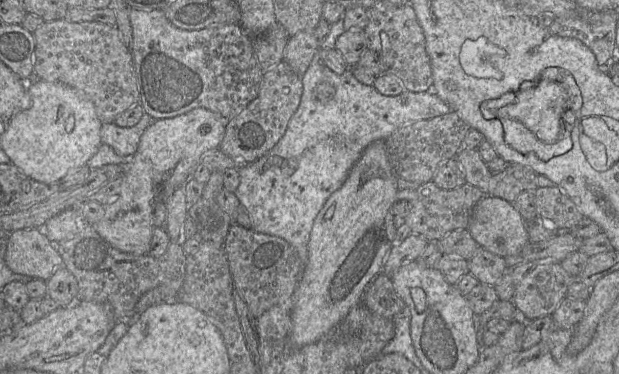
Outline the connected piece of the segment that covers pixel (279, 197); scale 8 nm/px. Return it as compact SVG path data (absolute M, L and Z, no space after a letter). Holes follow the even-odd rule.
M321 19L315 28L319 50L301 77L300 103L285 133L268 153L239 169L240 182L234 191L250 216L252 230L280 237L295 248L300 258L297 283L308 263L308 243L315 218L330 195L343 185L364 150L377 140L386 140L406 125L452 111L434 91L405 90L397 96L385 96L373 86L358 81L351 69L340 75L334 73L320 57L320 45L330 26ZM321 83L329 83L335 88L333 98L327 102L316 98L316 87Z

